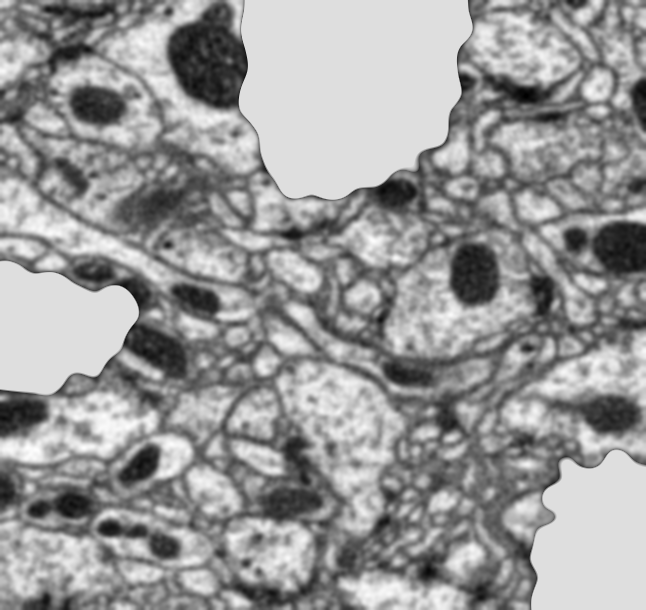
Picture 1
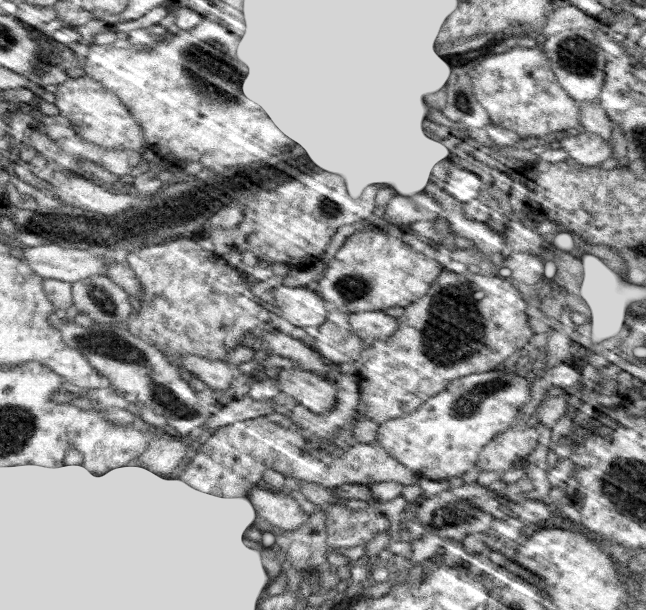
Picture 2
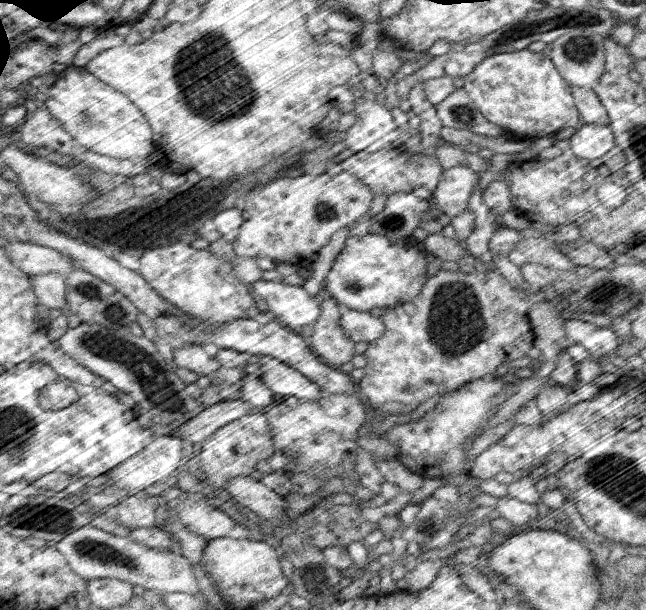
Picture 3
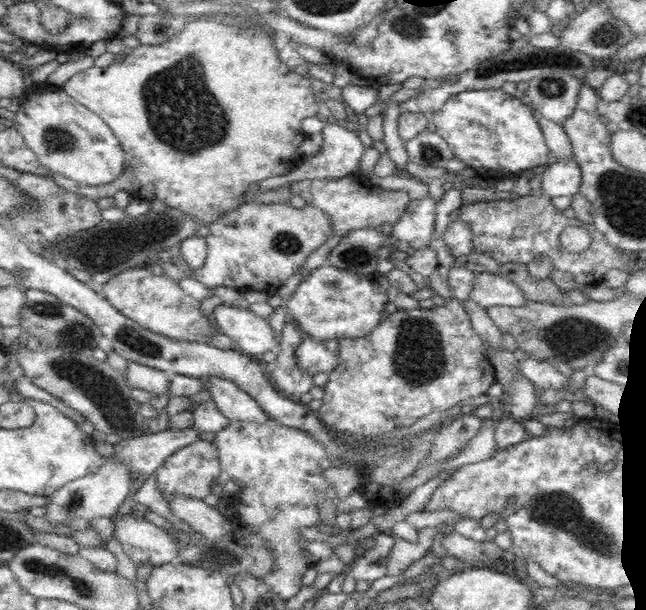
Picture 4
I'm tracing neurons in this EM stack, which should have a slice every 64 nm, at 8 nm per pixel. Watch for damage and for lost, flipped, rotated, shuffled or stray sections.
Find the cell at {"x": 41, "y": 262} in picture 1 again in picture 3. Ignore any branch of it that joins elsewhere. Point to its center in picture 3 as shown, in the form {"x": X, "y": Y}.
{"x": 49, "y": 290}

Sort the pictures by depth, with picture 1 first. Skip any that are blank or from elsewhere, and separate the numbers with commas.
1, 4, 3, 2

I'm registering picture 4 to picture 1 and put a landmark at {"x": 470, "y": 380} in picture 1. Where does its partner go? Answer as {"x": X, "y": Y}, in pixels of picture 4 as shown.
{"x": 406, "y": 454}

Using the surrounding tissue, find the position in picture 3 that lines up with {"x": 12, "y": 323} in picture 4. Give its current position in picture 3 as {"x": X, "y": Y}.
{"x": 51, "y": 304}

